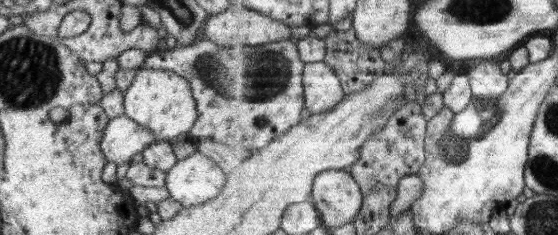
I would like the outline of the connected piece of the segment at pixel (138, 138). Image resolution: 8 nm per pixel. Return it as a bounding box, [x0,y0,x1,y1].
[100,113,158,165]

